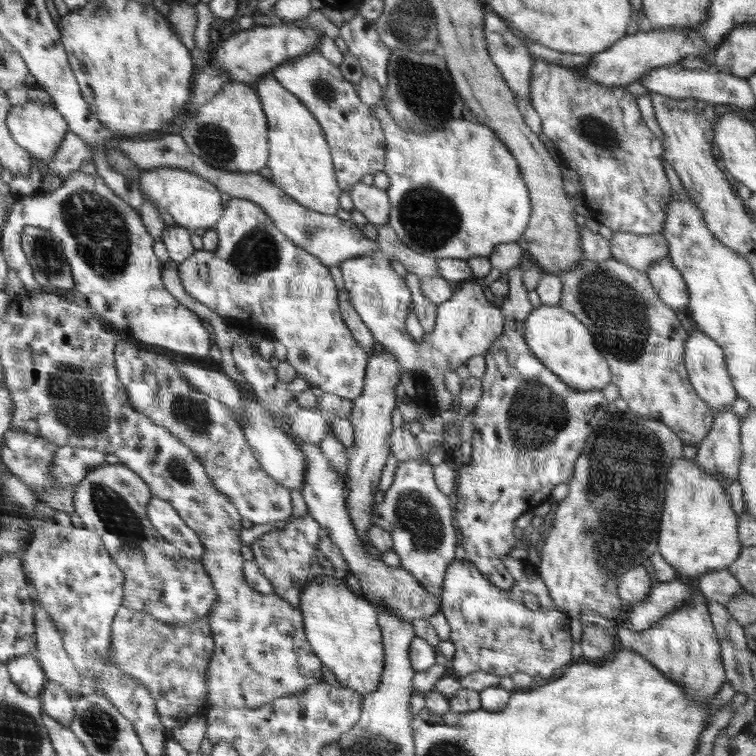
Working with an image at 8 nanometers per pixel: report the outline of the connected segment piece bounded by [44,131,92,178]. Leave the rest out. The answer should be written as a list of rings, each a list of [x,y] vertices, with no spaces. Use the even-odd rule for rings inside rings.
[[[68,131],[44,170],[67,178],[70,174],[79,171],[82,162],[91,160],[91,150],[92,148],[88,148],[80,136]]]

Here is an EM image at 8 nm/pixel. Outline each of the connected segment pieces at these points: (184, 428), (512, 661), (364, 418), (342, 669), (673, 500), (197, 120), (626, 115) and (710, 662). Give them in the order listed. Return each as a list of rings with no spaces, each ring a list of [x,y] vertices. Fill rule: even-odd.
[[[119,339],[114,350],[115,367],[120,382],[126,387],[130,404],[138,411],[148,416],[154,424],[162,426],[176,436],[180,443],[188,446],[198,462],[204,466],[210,482],[218,492],[228,496],[228,500],[236,506],[238,514],[252,524],[275,524],[278,520],[287,520],[292,514],[291,490],[278,484],[252,454],[247,438],[244,437],[240,425],[232,418],[230,408],[219,400],[212,398],[188,383],[188,379],[180,373],[176,363],[169,357],[146,351],[130,341]]]
[[[508,555],[503,562],[514,578],[514,586],[508,592],[493,585],[476,569],[476,565],[466,558],[452,561],[446,570],[442,594],[439,598],[441,612],[451,628],[449,641],[456,647],[452,670],[457,677],[467,676],[480,670],[500,678],[512,677],[512,674],[524,672],[532,676],[536,686],[544,685],[551,681],[552,676],[557,678],[572,665],[571,649],[574,642],[570,632],[570,618],[560,612],[556,603],[552,602],[548,587],[542,581],[538,568],[527,558],[516,559]]]
[[[383,347],[382,353],[372,354],[367,360],[363,391],[353,406],[349,420],[354,428],[354,446],[347,450],[348,463],[346,467],[347,479],[345,485],[345,504],[356,527],[358,537],[362,539],[362,547],[366,553],[380,557],[381,553],[368,542],[368,527],[372,527],[370,509],[374,505],[374,494],[378,490],[380,475],[390,452],[392,429],[392,412],[399,402],[396,396],[396,386],[400,384],[400,363],[392,351]]]
[[[324,575],[312,579],[302,589],[298,609],[302,612],[307,645],[322,665],[330,669],[341,687],[364,695],[376,692],[385,661],[383,638],[374,605],[356,595],[336,577]]]
[[[682,457],[672,463],[666,475],[665,503],[660,519],[657,551],[680,576],[700,578],[708,571],[728,568],[743,548],[738,541],[739,520],[732,510],[726,487],[716,477],[706,473],[695,459]]]
[[[230,81],[222,85],[208,102],[200,106],[196,116],[184,124],[180,134],[190,151],[200,157],[205,164],[228,173],[259,173],[267,166],[269,160],[268,122],[256,89],[247,83]]]
[[[534,59],[530,74],[532,74],[532,77],[530,77],[530,101],[534,110],[536,110],[538,116],[541,118],[542,132],[551,140],[552,146],[556,148],[557,157],[564,164],[564,167],[575,171],[582,179],[582,198],[584,198],[586,207],[590,210],[592,218],[599,225],[612,229],[614,233],[628,232],[636,235],[661,233],[665,220],[664,209],[668,205],[672,189],[664,173],[663,163],[665,162],[665,157],[661,140],[656,138],[652,130],[644,124],[638,108],[637,98],[630,94],[626,87],[606,87],[600,85],[600,83],[594,83],[588,77],[582,77],[574,67],[553,64],[544,60]]]
[[[692,587],[692,599],[688,603],[676,607],[648,630],[634,632],[620,623],[613,623],[614,634],[620,638],[624,649],[638,652],[667,678],[683,686],[691,700],[697,700],[701,704],[713,699],[725,682],[719,638],[710,620],[708,602],[702,591]]]

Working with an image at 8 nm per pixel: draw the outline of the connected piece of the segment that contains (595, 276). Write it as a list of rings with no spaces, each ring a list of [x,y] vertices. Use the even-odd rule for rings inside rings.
[[[614,257],[600,262],[582,258],[572,269],[560,273],[559,277],[563,285],[559,306],[571,312],[582,324],[584,324],[584,326],[586,326],[586,328],[588,328],[590,334],[592,334],[592,344],[595,344],[596,350],[604,356],[608,363],[612,376],[611,382],[618,387],[619,398],[624,399],[628,403],[629,410],[642,417],[663,422],[668,428],[672,429],[674,434],[679,436],[680,441],[684,445],[700,445],[700,442],[702,442],[711,429],[716,412],[712,411],[712,409],[708,407],[708,403],[696,394],[694,387],[689,381],[689,374],[684,364],[684,343],[686,343],[686,339],[688,339],[688,333],[684,327],[680,325],[680,320],[676,317],[677,311],[663,304],[662,300],[657,296],[657,293],[652,289],[652,284],[650,284],[650,280],[648,280],[647,273],[636,270],[636,268],[628,266],[624,261],[618,261]]]

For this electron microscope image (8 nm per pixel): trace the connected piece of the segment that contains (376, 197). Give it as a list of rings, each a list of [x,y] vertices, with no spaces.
[[[360,182],[348,194],[353,201],[353,208],[362,212],[370,223],[375,225],[389,224],[391,205],[387,190]]]

